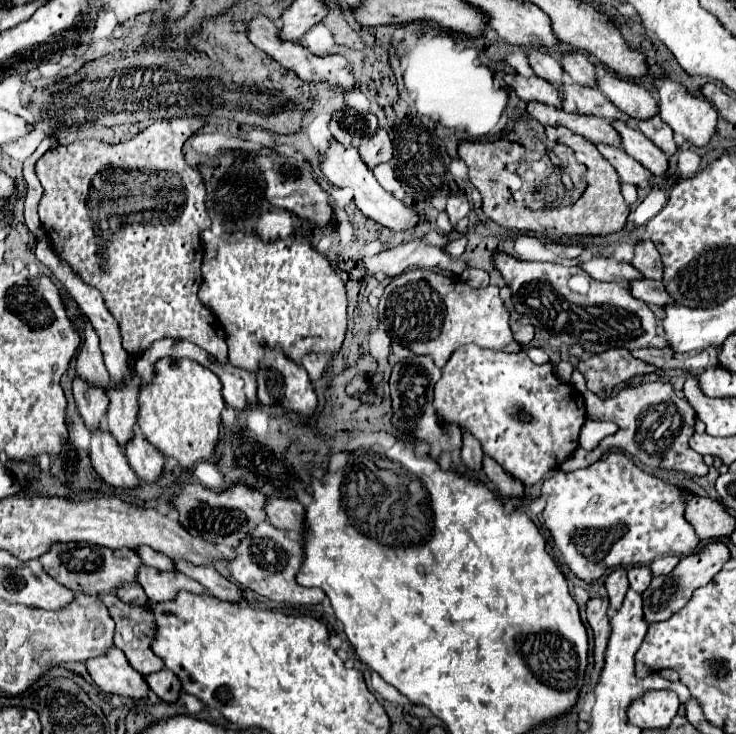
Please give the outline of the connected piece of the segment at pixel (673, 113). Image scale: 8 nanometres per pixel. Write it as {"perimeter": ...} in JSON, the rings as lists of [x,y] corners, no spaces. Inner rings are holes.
{"perimeter":[[[661,77],[655,81],[657,93],[659,93],[659,117],[675,131],[681,133],[685,141],[689,141],[695,147],[705,147],[717,133],[717,111],[713,105],[705,99],[693,97],[681,83],[669,81],[669,77]]]}

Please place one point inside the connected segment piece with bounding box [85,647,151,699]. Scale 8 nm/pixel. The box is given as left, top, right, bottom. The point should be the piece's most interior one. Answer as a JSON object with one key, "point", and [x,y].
{"point":[113,674]}

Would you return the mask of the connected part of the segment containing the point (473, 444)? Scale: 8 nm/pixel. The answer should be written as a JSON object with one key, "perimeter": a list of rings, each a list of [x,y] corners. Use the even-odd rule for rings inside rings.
{"perimeter":[[[469,433],[463,435],[463,449],[461,449],[463,465],[469,471],[481,471],[483,469],[483,451],[475,437],[469,437]]]}

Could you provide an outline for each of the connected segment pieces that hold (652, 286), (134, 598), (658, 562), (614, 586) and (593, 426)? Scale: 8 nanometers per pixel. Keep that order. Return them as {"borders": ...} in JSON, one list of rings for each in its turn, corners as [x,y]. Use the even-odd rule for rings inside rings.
{"borders":[[[[641,279],[641,281],[635,281],[629,285],[629,291],[633,297],[641,299],[643,303],[647,305],[657,305],[657,307],[663,307],[663,305],[669,305],[673,303],[673,297],[665,291],[663,283],[661,281],[653,281],[653,279]]],[[[133,583],[133,585],[121,585],[121,589],[117,589],[117,595],[125,601],[125,603],[131,603],[131,605],[147,605],[147,595],[145,591],[141,589],[141,585]]],[[[667,555],[667,557],[661,557],[661,559],[655,559],[651,563],[651,571],[653,575],[667,575],[671,573],[671,569],[679,563],[679,557],[677,555]]],[[[619,567],[615,571],[609,573],[609,577],[605,579],[605,587],[607,587],[607,595],[609,595],[609,607],[611,609],[619,609],[621,601],[629,589],[627,583],[627,569]]],[[[585,421],[583,429],[581,429],[581,437],[579,437],[579,445],[585,451],[593,451],[599,441],[611,433],[617,431],[615,423],[603,423],[603,421]]]]}

